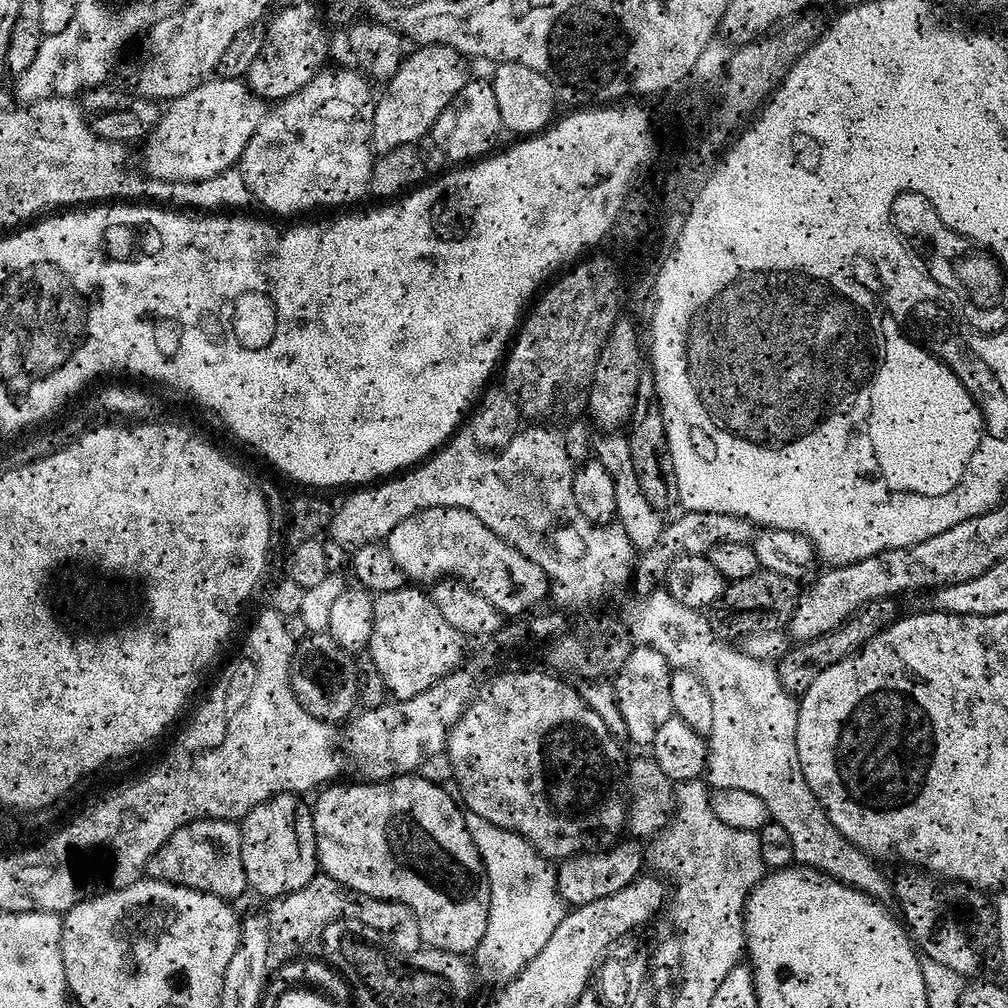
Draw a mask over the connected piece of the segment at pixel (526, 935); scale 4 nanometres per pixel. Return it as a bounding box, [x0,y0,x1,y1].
[464,811,566,982]

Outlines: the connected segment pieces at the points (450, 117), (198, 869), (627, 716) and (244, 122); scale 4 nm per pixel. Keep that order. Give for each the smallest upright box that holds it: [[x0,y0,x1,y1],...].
[[430,79,502,162],[147,820,248,902],[614,646,673,746],[143,79,266,182]]

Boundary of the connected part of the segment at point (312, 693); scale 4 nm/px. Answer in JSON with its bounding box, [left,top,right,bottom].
[292,634,357,722]

